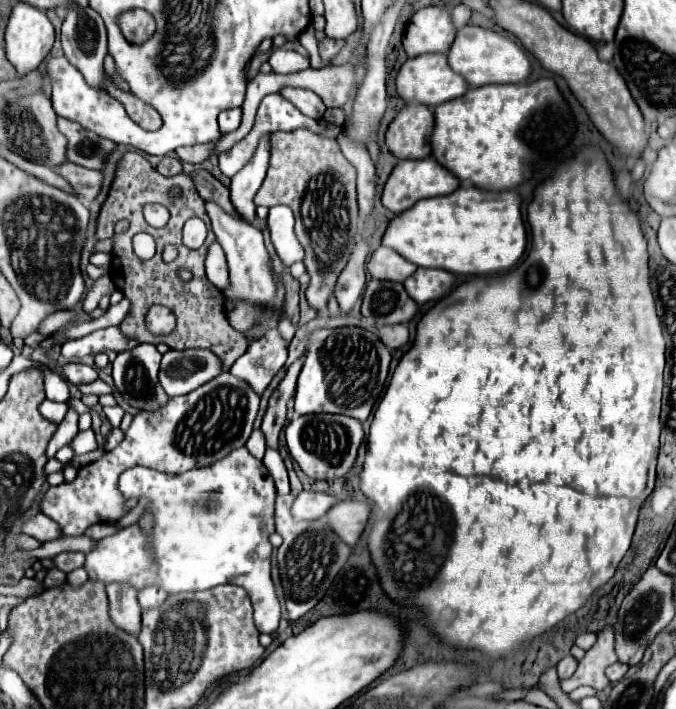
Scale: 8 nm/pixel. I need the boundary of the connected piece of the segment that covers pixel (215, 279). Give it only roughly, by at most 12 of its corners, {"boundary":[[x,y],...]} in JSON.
{"boundary":[[214,241],[206,251],[206,277],[218,289],[228,285],[222,247]]}

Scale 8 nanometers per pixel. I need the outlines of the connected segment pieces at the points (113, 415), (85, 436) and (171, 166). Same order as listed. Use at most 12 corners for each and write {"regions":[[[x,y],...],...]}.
{"regions":[[[104,407],[104,415],[114,427],[120,427],[124,409]],[[94,429],[80,431],[72,439],[74,453],[98,447]],[[164,157],[158,163],[158,173],[164,177],[182,171],[178,157]]]}

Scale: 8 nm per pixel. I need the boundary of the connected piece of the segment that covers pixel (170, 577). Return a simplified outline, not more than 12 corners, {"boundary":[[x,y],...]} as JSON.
{"boundary":[[246,447],[166,475],[132,467],[150,499],[86,555],[102,583],[168,595],[240,585],[260,633],[276,487]]}

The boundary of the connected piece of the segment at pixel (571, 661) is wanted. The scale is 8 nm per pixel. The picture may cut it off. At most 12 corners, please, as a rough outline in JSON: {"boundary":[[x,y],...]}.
{"boundary":[[572,655],[556,665],[560,679],[572,677],[576,661]]}

